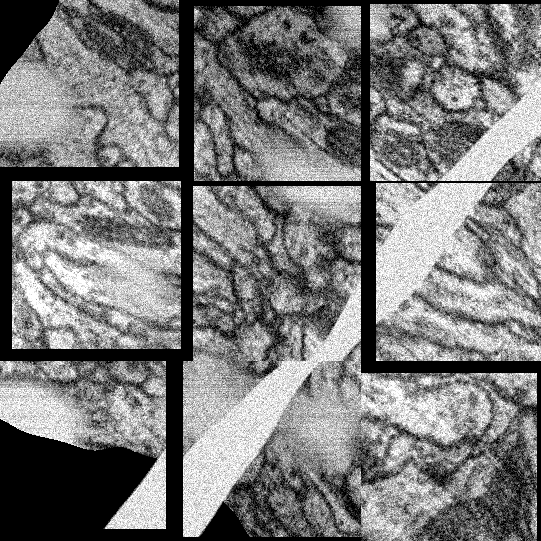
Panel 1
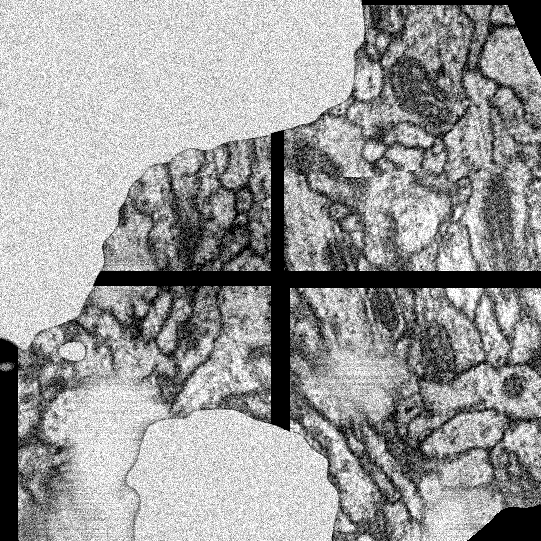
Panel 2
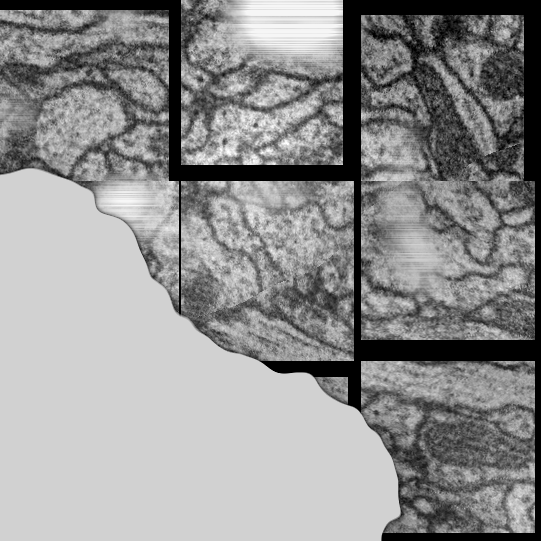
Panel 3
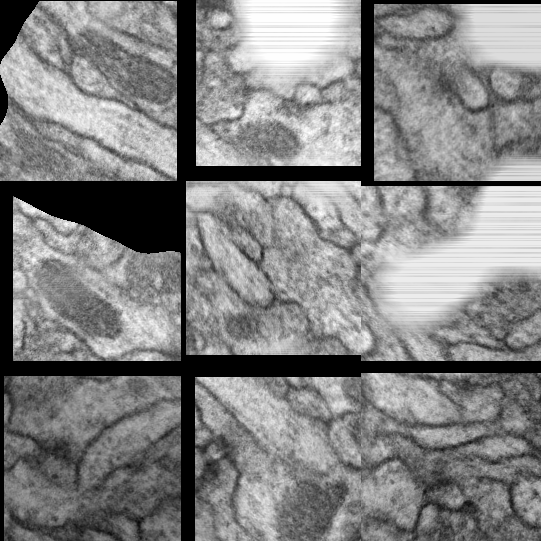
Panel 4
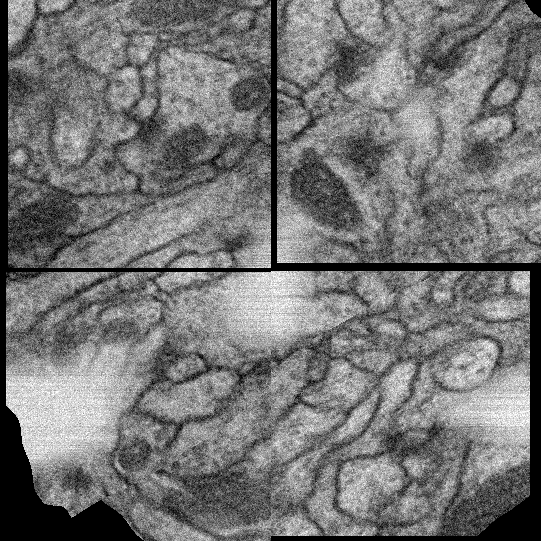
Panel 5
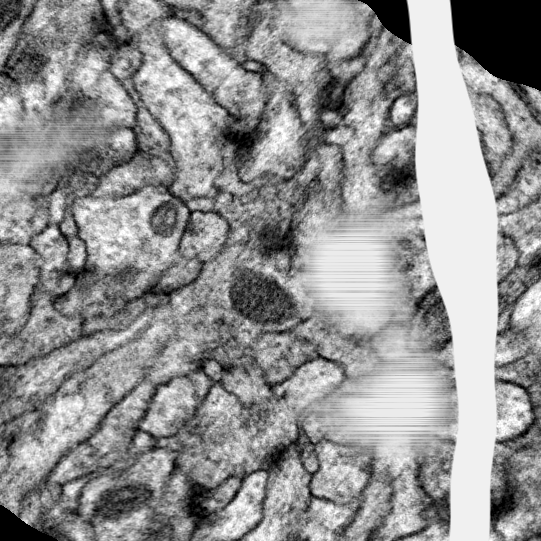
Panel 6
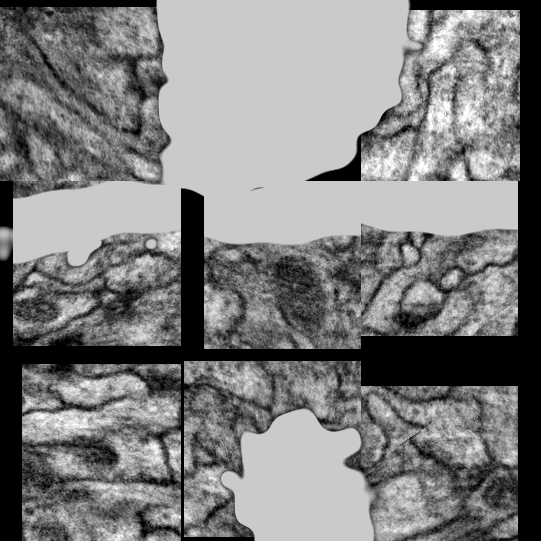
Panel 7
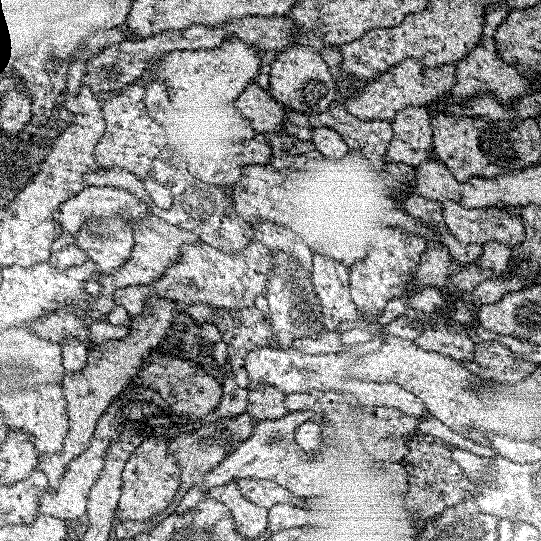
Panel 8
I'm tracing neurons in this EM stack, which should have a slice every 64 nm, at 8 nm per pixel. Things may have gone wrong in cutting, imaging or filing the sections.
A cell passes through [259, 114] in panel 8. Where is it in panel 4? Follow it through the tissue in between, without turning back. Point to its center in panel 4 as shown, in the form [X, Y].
[429, 352]

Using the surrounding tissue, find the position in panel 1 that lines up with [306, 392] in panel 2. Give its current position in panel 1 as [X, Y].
[431, 306]

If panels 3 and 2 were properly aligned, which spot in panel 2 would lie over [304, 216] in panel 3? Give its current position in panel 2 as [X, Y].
[158, 249]

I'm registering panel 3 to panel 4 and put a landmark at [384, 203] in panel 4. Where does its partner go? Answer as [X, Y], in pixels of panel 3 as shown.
[239, 221]

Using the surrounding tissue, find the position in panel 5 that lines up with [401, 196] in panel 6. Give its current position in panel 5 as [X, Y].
[480, 180]

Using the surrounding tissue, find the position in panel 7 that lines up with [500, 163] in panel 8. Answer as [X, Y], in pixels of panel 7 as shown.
[88, 441]

